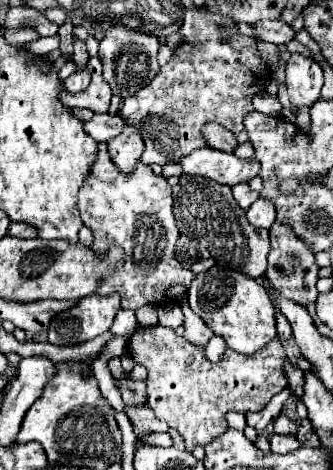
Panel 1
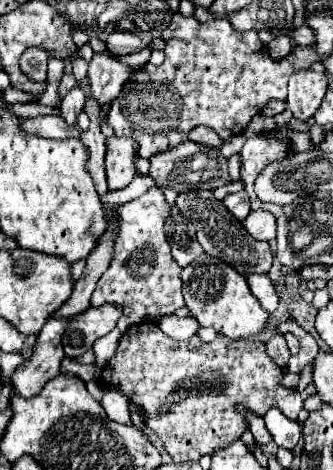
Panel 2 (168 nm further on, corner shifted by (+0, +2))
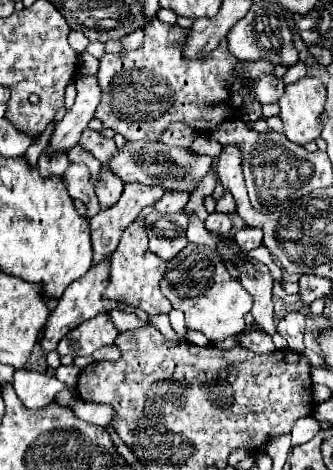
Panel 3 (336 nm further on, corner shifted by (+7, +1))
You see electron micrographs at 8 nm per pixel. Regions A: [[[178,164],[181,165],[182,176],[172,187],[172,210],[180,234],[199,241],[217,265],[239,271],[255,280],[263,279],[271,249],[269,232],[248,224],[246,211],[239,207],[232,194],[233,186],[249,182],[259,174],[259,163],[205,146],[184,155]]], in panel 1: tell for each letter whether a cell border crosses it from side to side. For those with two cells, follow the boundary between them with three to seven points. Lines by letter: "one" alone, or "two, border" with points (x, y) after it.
A: two, border (182, 176), (203, 177), (206, 180), (219, 182), (222, 185), (231, 187)

